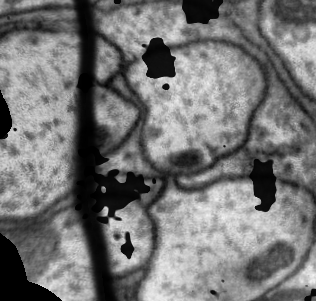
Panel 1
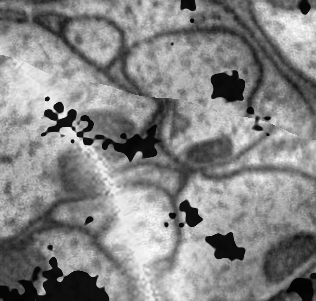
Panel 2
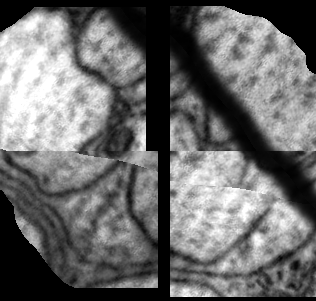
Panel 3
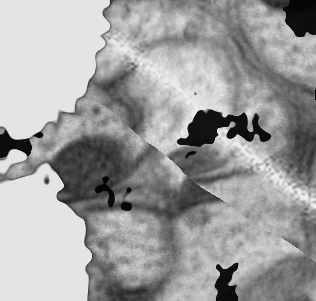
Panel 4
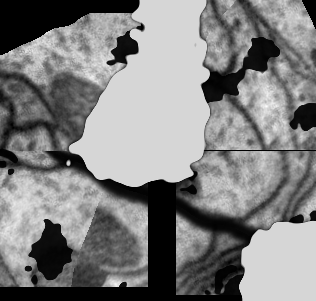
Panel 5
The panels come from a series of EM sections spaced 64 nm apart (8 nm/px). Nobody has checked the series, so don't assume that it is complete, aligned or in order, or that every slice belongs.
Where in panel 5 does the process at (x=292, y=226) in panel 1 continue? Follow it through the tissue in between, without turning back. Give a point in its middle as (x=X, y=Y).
(x=90, y=198)

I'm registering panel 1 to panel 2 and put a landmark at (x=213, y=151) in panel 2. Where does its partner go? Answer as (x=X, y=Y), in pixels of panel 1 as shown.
(x=183, y=161)

